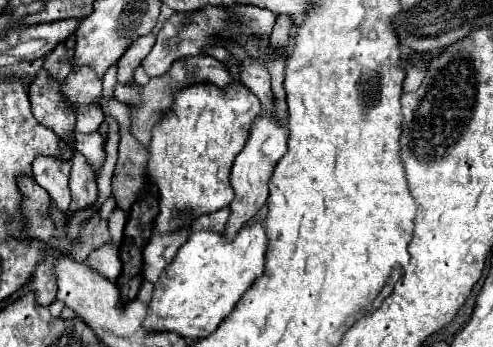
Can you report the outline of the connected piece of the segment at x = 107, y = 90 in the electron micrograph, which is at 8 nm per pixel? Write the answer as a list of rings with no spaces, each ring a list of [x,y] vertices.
[[[112,64],[110,68],[108,68],[108,72],[104,74],[104,92],[102,92],[102,96],[108,96],[108,98],[112,98],[112,92],[114,92],[114,84],[118,82],[116,80],[116,64]]]

